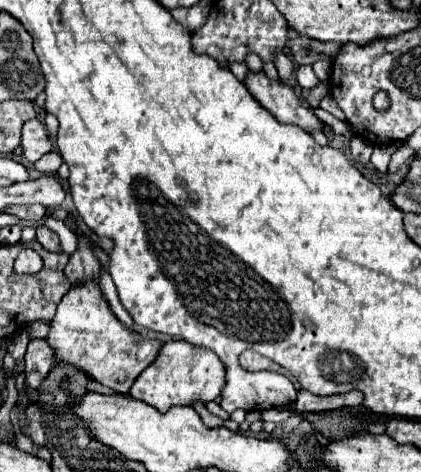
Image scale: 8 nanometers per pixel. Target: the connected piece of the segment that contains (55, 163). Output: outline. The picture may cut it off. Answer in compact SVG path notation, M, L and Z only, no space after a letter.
M50 152L48 156L42 156L38 162L36 162L36 168L38 170L58 170L62 164L62 158L58 152Z

